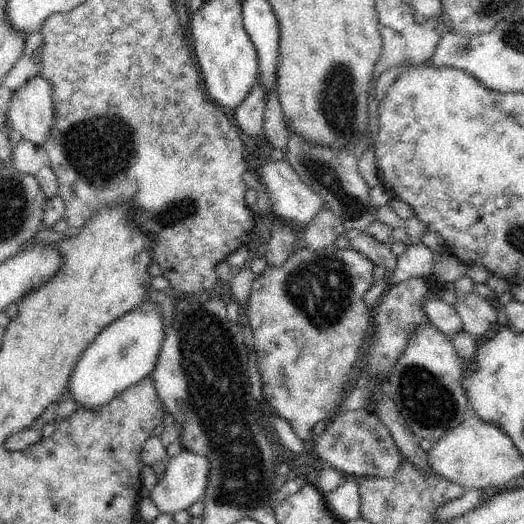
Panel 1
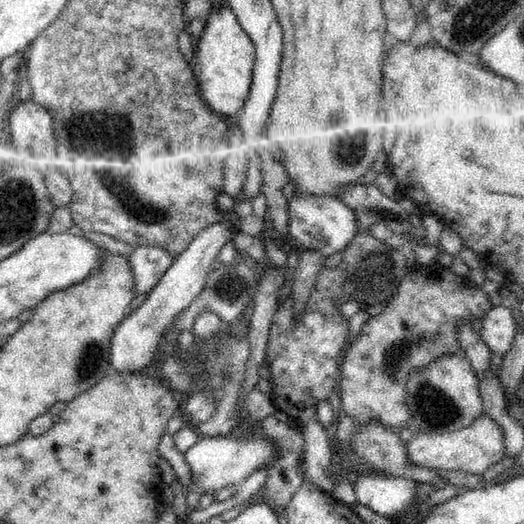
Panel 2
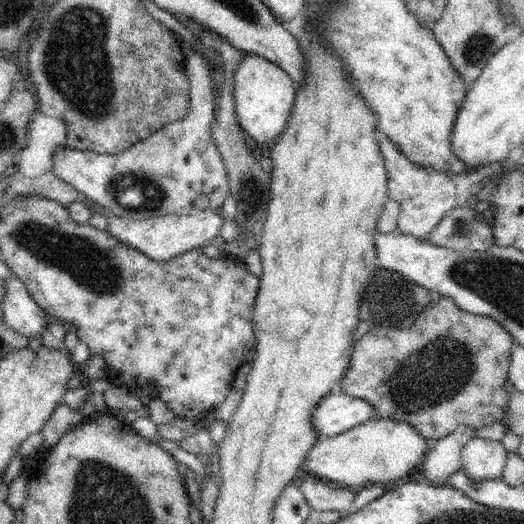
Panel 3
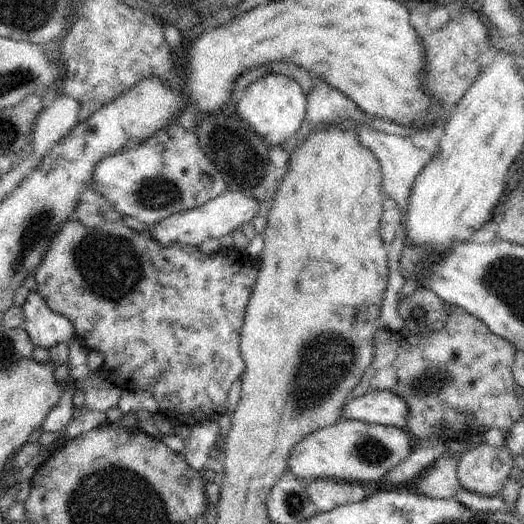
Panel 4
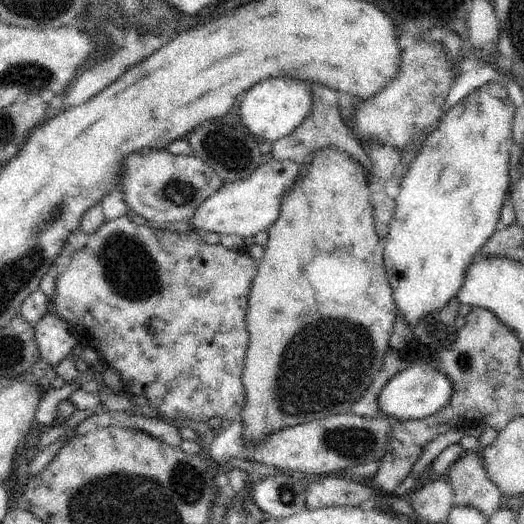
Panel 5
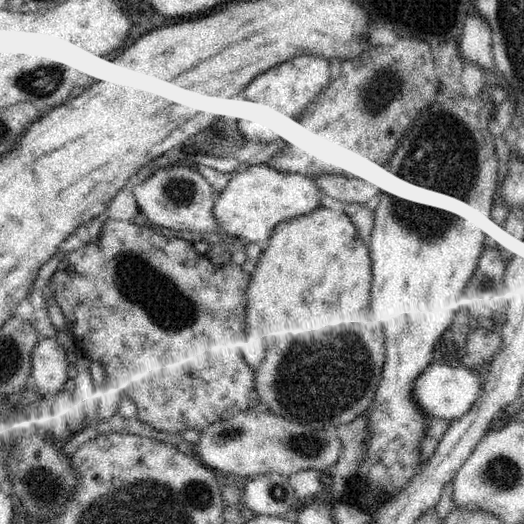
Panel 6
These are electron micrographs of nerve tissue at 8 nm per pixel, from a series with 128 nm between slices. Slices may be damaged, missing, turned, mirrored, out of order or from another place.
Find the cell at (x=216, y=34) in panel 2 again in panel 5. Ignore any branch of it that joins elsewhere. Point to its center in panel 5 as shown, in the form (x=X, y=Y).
(x=276, y=108)

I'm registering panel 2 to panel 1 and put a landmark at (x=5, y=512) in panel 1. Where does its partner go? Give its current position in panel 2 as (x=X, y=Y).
(x=10, y=512)

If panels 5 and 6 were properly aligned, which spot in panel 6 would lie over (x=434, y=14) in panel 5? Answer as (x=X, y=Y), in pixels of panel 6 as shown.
(x=434, y=3)

